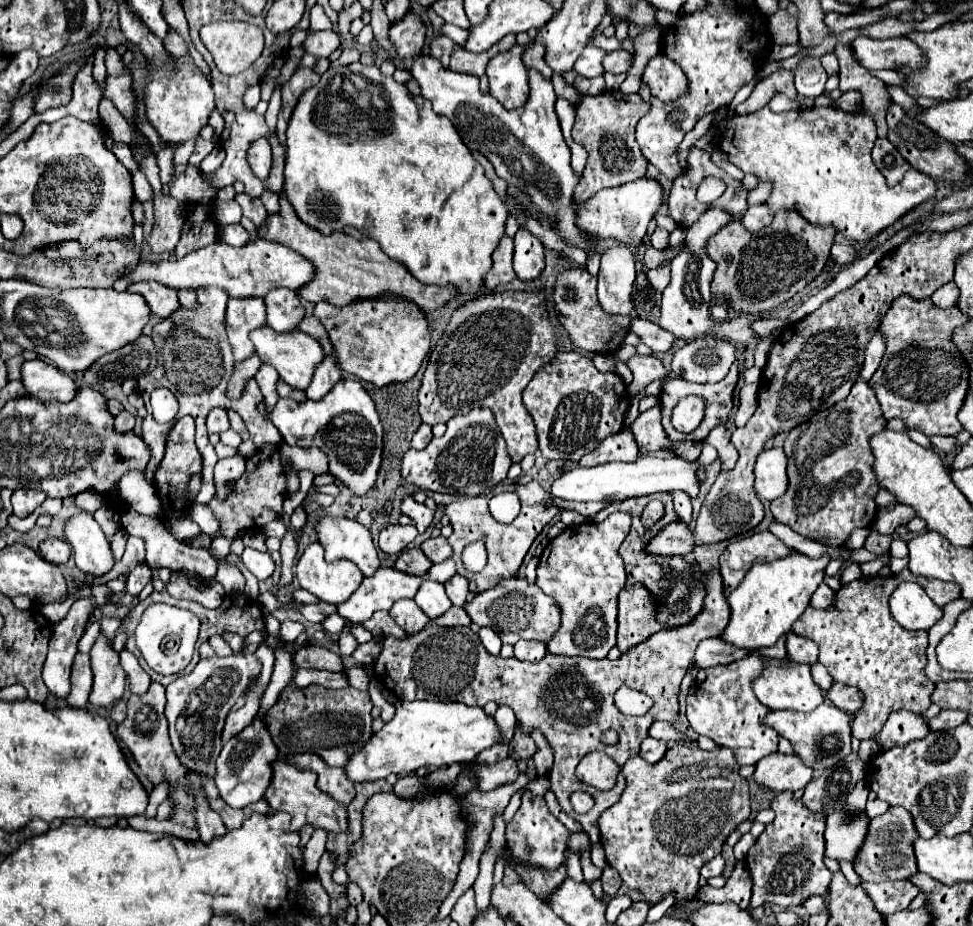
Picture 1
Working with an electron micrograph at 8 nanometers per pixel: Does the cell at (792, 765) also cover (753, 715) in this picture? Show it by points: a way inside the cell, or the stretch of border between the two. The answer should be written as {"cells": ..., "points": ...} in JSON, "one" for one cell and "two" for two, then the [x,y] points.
{"cells":"two","points":[[755,765],[761,759],[763,759],[763,757],[771,755],[771,753],[778,752]]}

